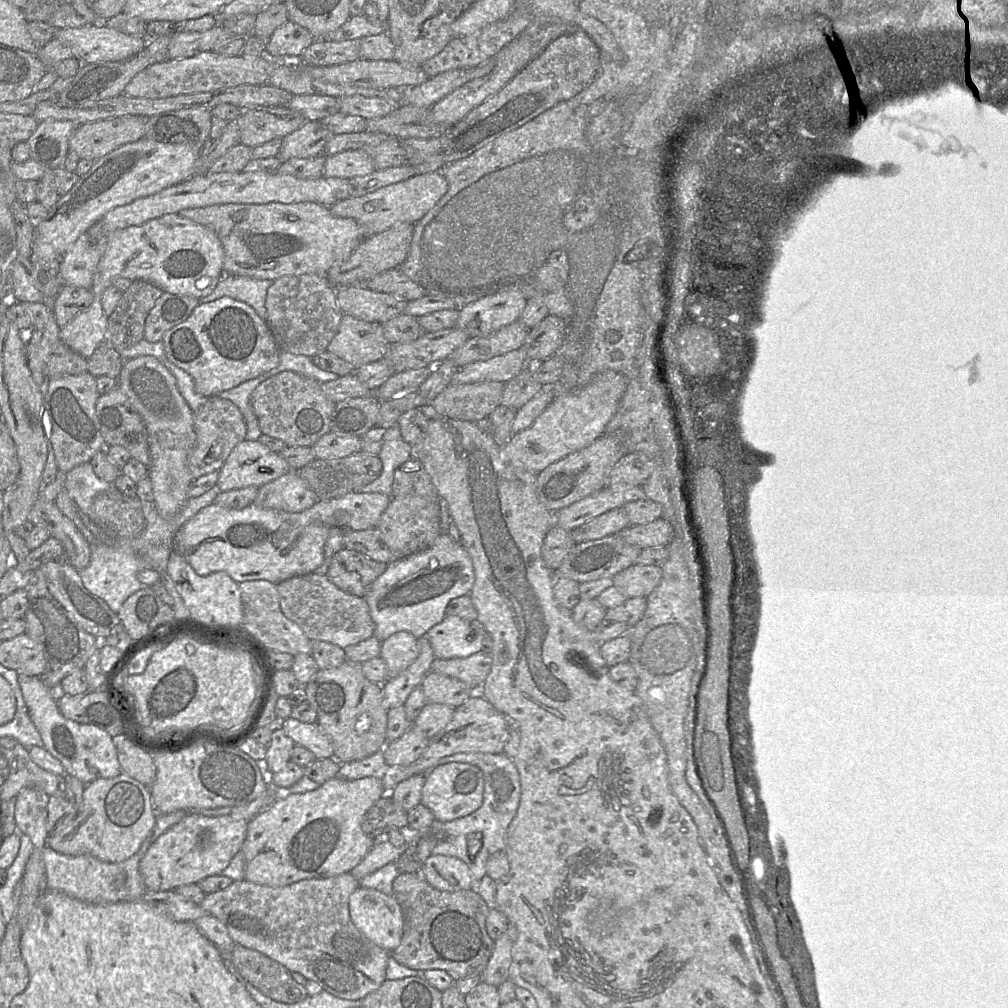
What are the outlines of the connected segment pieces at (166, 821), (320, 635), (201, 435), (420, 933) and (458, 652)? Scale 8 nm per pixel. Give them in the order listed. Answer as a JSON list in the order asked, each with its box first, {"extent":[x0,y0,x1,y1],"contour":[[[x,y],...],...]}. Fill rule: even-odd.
[{"extent":[43,810,187,904],"contour":[[[157,810],[155,813],[156,824],[149,837],[133,856],[120,863],[105,862],[89,855],[65,855],[45,845],[43,859],[46,873],[46,890],[62,892],[78,900],[94,904],[129,901],[137,898],[145,891],[151,891],[143,882],[139,872],[139,863],[149,846],[185,816],[187,816],[187,813],[184,810],[167,814],[160,813]]]},{"extent":[277,573,375,649],"contour":[[[310,573],[277,584],[283,614],[297,623],[311,640],[326,641],[342,649],[374,635],[375,624],[364,597],[338,588],[327,575]]]},{"extent":[188,396,246,481],"contour":[[[219,396],[208,397],[194,414],[196,446],[188,463],[193,481],[213,471],[219,471],[232,450],[246,437],[244,417],[239,408],[227,399]]]},{"extent":[391,873,494,981],"contour":[[[399,873],[393,881],[393,894],[403,915],[403,934],[391,956],[401,965],[411,969],[426,971],[444,970],[454,981],[481,975],[486,968],[494,949],[486,929],[489,907],[476,888],[459,891],[441,891],[432,887],[421,874]]]},{"extent":[427,616,483,658],"contour":[[[445,616],[427,633],[435,658],[466,658],[483,649],[483,636],[458,616]]]}]

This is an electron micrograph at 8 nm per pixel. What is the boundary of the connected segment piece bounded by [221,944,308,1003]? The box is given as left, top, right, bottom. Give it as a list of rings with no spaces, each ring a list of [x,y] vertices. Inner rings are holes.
[[[236,944],[228,953],[221,954],[244,980],[275,1001],[297,1003],[308,995],[285,966],[257,950]]]

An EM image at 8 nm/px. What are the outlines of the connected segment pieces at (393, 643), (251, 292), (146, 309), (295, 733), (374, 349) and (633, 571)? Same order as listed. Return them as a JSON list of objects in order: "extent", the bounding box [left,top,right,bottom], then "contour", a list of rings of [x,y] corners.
[{"extent":[380,631,418,679],"contour":[[[407,631],[392,634],[382,642],[380,658],[388,668],[388,679],[391,679],[408,668],[418,657],[417,639]]]},{"extent":[199,275,273,321],"contour":[[[224,275],[214,290],[207,296],[199,298],[201,303],[208,303],[228,296],[250,305],[258,316],[267,321],[266,296],[273,280],[256,279],[248,276]]]},{"extent":[107,280,164,348],"contour":[[[134,280],[108,317],[107,339],[114,348],[130,348],[144,339],[146,319],[164,291],[145,280]]]},{"extent":[276,716,333,759],"contour":[[[289,716],[285,720],[279,720],[276,725],[281,726],[296,745],[301,745],[312,751],[316,759],[333,757],[332,743],[317,722],[305,723]]]},{"extent":[327,314,389,369],"contour":[[[343,314],[339,329],[327,350],[357,369],[384,358],[389,347],[381,324]]]},{"extent":[613,564,662,598],"contour":[[[633,564],[614,577],[613,586],[627,598],[646,597],[659,584],[662,576],[660,566]]]}]

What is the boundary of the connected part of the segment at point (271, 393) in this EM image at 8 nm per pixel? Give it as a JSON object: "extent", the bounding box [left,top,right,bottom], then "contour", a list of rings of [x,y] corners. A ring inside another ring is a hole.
{"extent":[250,371,336,446],"contour":[[[280,371],[261,382],[250,403],[263,435],[280,439],[287,446],[313,445],[330,432],[330,417],[336,404],[329,400],[320,382],[292,371]]]}

